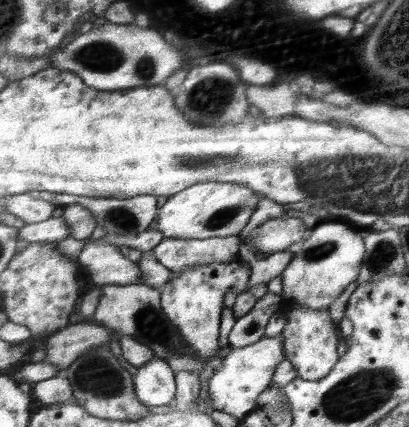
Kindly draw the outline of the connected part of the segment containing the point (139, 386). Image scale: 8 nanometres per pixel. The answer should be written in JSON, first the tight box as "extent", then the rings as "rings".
{"extent":[134,356,176,405],"rings":[[[154,356],[134,374],[135,392],[149,405],[168,405],[176,394],[174,371],[161,357]]]}

